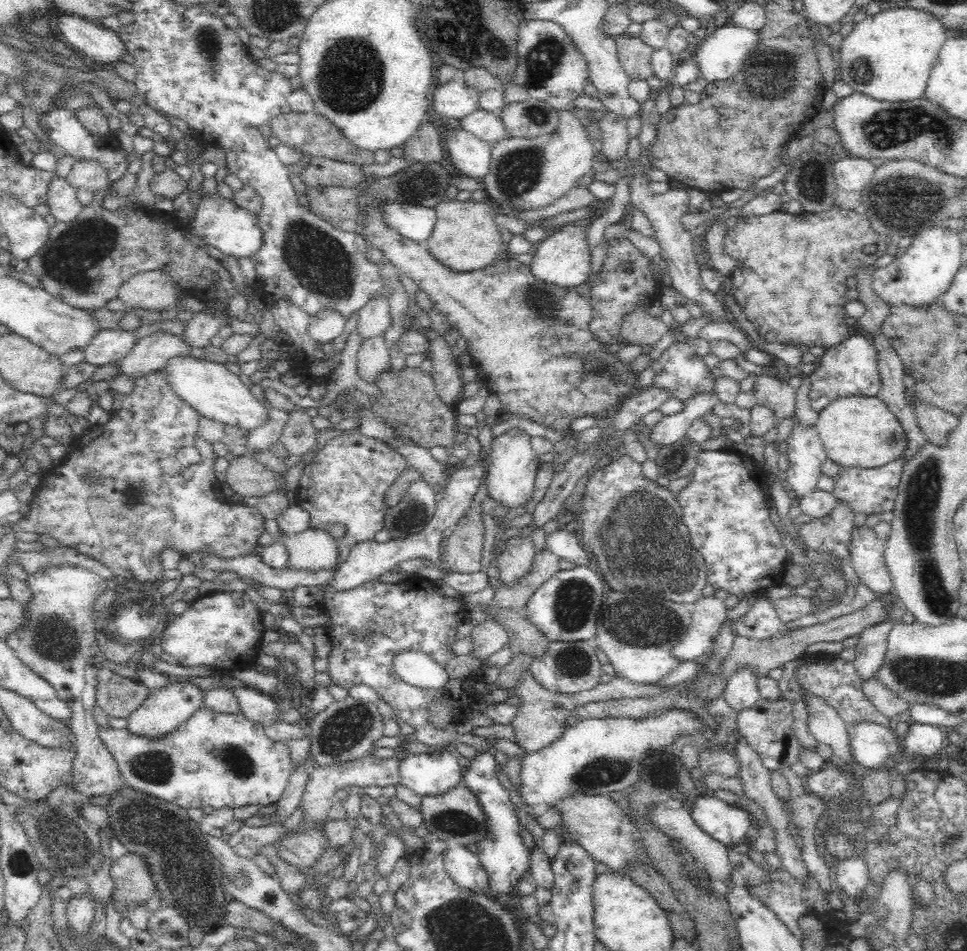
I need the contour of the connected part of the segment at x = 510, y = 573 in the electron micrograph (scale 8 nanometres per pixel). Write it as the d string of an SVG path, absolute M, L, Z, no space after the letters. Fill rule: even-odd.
M515 535L504 542L497 558L499 577L503 584L514 584L532 568L536 554L534 543L529 536Z

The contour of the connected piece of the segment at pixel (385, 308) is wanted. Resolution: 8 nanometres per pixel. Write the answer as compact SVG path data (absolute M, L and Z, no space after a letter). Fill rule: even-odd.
M374 294L370 300L359 309L357 330L362 338L378 336L390 328L389 300L383 294Z

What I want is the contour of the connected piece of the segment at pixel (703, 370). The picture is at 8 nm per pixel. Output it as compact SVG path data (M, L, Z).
M676 340L651 364L655 370L653 386L667 388L674 399L688 401L698 392L715 390L715 380L694 347Z

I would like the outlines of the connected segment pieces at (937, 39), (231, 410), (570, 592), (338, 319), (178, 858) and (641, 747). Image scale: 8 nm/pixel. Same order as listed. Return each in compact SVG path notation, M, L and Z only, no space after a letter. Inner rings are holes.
M891 7L867 16L862 22L854 24L850 34L843 38L839 53L841 56L842 80L854 90L888 102L919 99L925 96L925 88L937 63L939 50L948 36L942 21L930 12L910 7Z
M190 355L168 361L164 371L169 375L170 386L180 399L190 404L204 418L211 418L244 431L254 430L267 423L268 403L255 398L249 383L240 374L234 374L224 364Z
M593 565L560 569L539 586L528 600L528 621L536 625L550 641L574 642L595 638L604 600L602 586L605 586L602 576L594 572Z
M322 308L310 315L308 334L316 343L324 344L340 337L344 332L347 318L333 308Z
M129 784L120 788L116 794L112 792L112 794L106 794L106 796L107 803L104 809L108 814L108 825L112 836L117 838L126 848L126 852L140 855L146 861L156 894L160 894L161 904L170 905L176 909L176 912L184 917L184 921L188 923L190 930L197 926L204 934L204 932L213 931L214 928L228 925L225 919L224 906L226 906L230 897L224 891L221 872L214 867L217 858L206 846L207 828L190 819L187 813L188 809L184 810L181 806L140 792Z
M670 709L665 713L641 719L606 717L579 720L571 728L566 729L562 736L554 740L554 743L540 748L537 752L525 752L520 760L522 768L520 768L519 795L524 806L544 811L568 797L608 795L610 792L628 789L638 780L640 762L644 755L670 749L677 737L698 733L700 728L702 728L702 723L683 709Z

